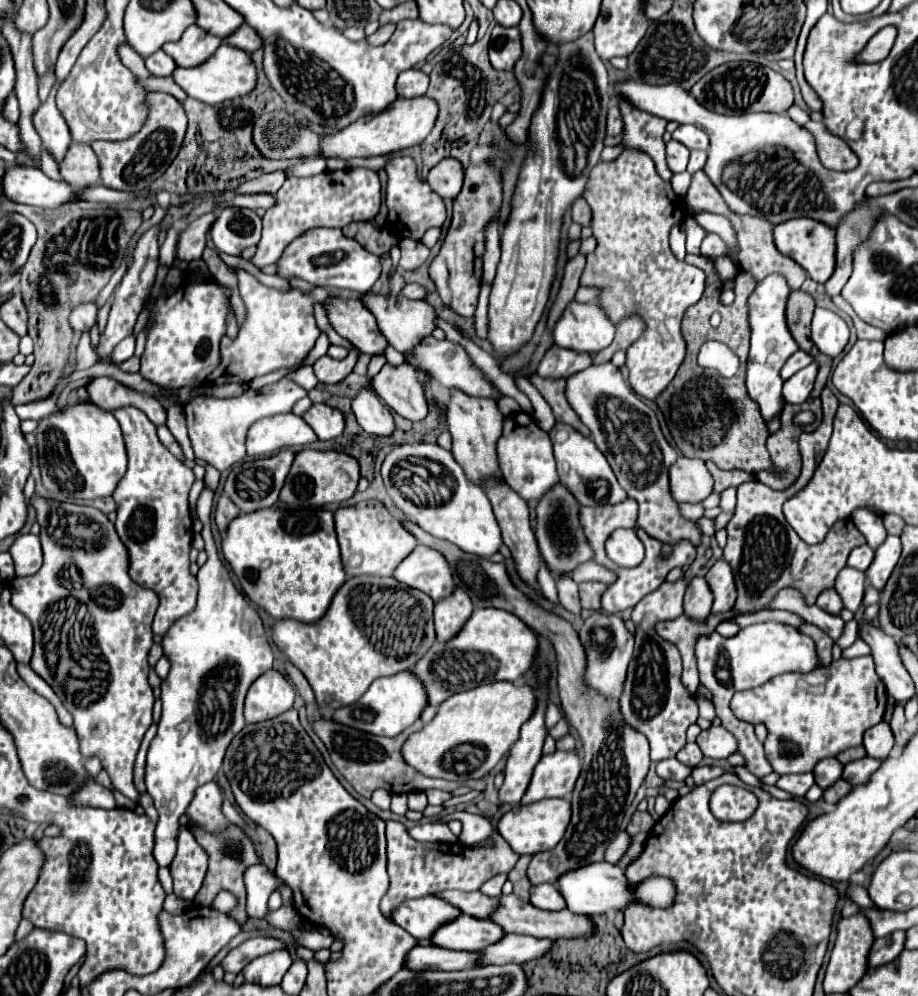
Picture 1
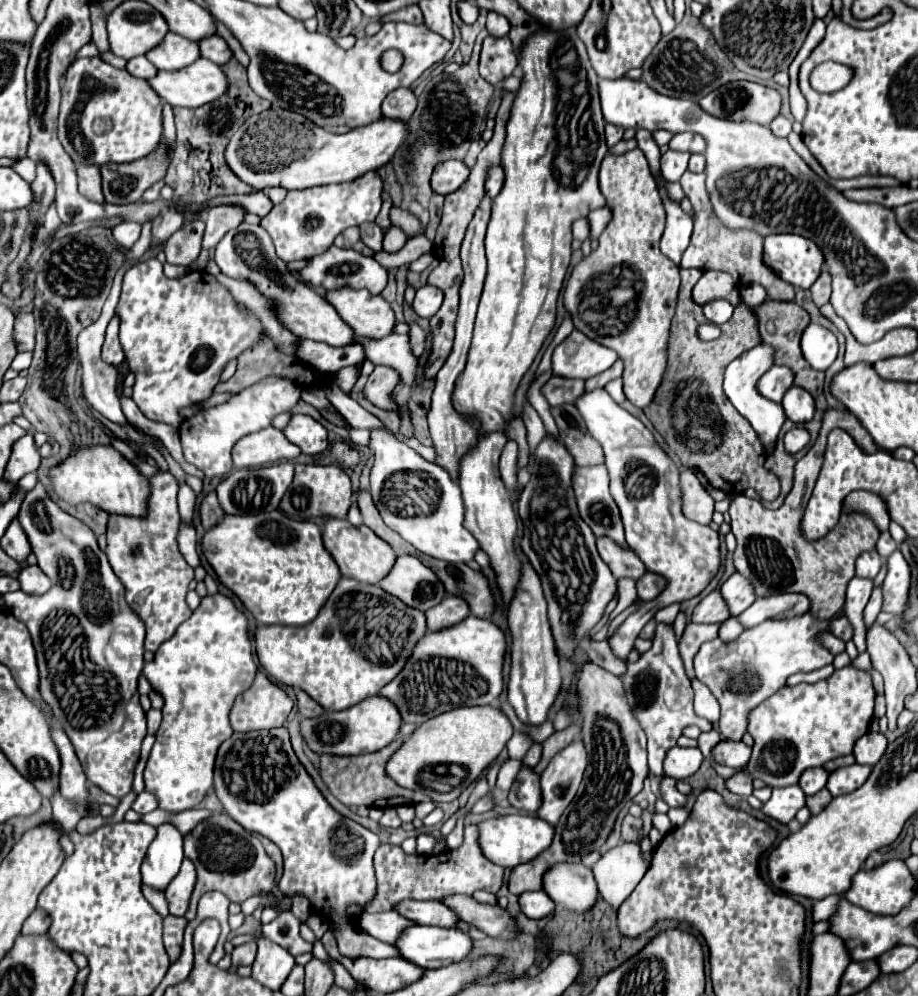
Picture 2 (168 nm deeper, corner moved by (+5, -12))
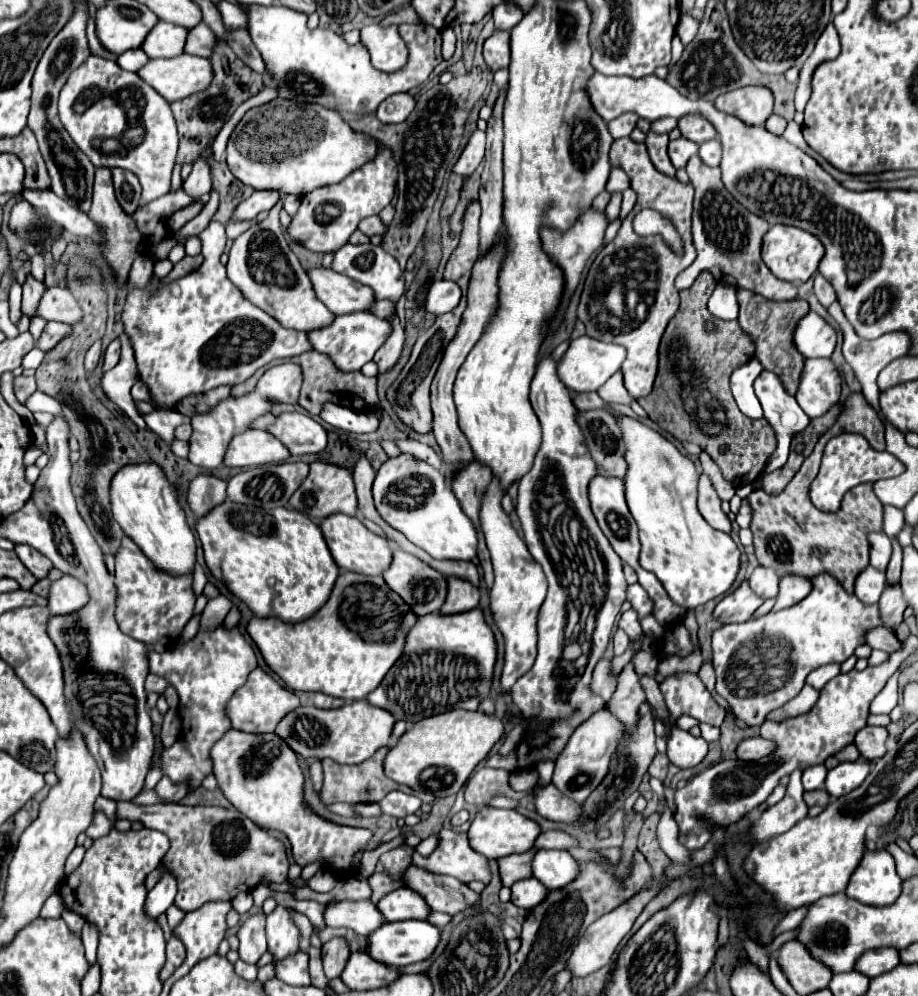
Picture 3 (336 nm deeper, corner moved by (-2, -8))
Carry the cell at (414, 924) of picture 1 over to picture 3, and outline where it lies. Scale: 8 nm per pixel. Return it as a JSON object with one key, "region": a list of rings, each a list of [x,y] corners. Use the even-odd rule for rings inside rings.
{"region":[[[342,900],[342,902],[330,902],[324,910],[324,922],[332,928],[350,928],[356,934],[368,936],[376,926],[384,922],[380,918],[380,912],[370,900]]]}

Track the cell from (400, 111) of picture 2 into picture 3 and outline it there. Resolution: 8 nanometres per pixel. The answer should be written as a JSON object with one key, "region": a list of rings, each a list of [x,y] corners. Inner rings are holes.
{"region":[[[394,94],[390,98],[386,98],[378,110],[376,116],[380,122],[384,124],[400,124],[408,118],[408,114],[414,110],[414,98],[410,94]]]}

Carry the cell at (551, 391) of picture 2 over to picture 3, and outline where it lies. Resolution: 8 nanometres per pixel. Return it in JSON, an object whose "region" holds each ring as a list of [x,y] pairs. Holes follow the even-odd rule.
{"region":[[[594,392],[594,394],[578,394],[572,398],[574,404],[578,406],[578,410],[586,412],[586,410],[598,410],[598,408],[604,408],[606,404],[602,402],[602,398]]]}

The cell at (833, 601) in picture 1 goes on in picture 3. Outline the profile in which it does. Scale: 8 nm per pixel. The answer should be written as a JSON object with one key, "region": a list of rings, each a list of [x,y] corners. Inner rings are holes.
{"region":[[[876,628],[876,630],[868,632],[868,646],[892,654],[892,652],[902,648],[902,642],[898,640],[898,636],[892,630],[888,630],[888,628]]]}

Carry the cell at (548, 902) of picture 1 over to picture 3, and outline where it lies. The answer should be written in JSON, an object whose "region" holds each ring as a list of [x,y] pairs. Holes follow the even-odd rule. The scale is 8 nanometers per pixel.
{"region":[[[524,878],[524,880],[516,882],[516,886],[512,886],[510,890],[512,890],[510,902],[524,910],[538,906],[548,894],[548,890],[544,886],[540,886],[540,882],[536,882],[536,878]]]}

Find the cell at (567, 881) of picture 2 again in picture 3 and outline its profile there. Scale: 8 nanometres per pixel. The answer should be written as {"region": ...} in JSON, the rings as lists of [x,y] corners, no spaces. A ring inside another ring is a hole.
{"region":[[[538,850],[532,858],[532,876],[548,890],[566,886],[578,872],[578,862],[566,850]]]}

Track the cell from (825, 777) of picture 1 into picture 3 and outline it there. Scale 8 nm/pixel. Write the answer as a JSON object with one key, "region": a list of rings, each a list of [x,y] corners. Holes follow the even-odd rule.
{"region":[[[816,764],[816,766],[808,766],[802,774],[802,786],[804,790],[818,790],[824,786],[824,778],[826,778],[826,766],[824,764]]]}

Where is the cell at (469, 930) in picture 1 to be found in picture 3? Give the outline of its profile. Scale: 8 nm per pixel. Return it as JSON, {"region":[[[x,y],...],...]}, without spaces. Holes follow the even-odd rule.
{"region":[[[404,920],[404,922],[384,922],[380,928],[376,928],[372,934],[368,934],[368,946],[366,946],[366,954],[376,960],[382,962],[388,968],[400,968],[418,960],[426,960],[432,950],[438,946],[440,942],[440,932],[436,926],[432,926],[426,920]]]}

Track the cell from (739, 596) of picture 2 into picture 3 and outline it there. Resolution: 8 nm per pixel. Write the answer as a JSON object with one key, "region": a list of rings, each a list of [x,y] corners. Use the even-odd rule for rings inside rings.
{"region":[[[758,566],[758,568],[752,572],[752,576],[748,578],[748,582],[750,582],[752,590],[754,590],[760,598],[768,600],[768,598],[774,598],[774,596],[778,594],[780,574],[778,574],[776,570],[772,570],[772,568]]]}

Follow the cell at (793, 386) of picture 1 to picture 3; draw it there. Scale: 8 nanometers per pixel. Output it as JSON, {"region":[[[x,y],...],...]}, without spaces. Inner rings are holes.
{"region":[[[814,358],[804,362],[796,400],[800,408],[810,416],[818,418],[826,414],[840,400],[840,372],[828,358]]]}

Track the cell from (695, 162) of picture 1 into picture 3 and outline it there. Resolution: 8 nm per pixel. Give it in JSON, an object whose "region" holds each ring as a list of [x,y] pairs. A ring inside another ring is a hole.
{"region":[[[714,138],[714,140],[704,142],[704,144],[700,146],[698,156],[702,158],[704,164],[708,164],[708,166],[718,166],[718,164],[720,164],[720,158],[722,158],[722,144],[720,144],[720,140]]]}

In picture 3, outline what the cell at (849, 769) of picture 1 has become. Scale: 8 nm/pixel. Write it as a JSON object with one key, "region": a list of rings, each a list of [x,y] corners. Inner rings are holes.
{"region":[[[864,760],[844,762],[828,772],[826,782],[824,782],[824,790],[832,798],[840,798],[840,796],[852,792],[854,788],[858,788],[864,782],[864,778],[868,776],[868,772],[870,772],[870,764]]]}

